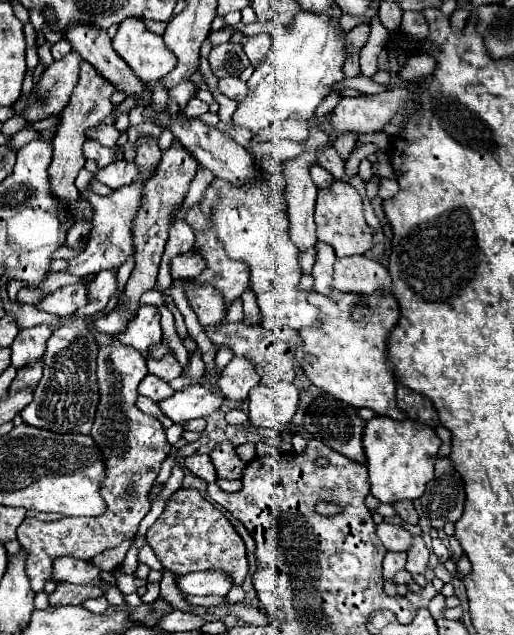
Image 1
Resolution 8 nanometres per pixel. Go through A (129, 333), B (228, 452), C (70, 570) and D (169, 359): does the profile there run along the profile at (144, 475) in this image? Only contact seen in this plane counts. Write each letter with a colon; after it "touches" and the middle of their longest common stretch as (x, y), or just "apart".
A: touches (130, 346)
B: apart
C: touches (69, 556)
D: touches (146, 366)

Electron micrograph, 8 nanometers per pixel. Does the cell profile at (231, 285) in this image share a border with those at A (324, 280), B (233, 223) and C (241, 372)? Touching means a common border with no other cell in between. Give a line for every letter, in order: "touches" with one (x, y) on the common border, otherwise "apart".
A: apart
B: touches (228, 254)
C: apart

